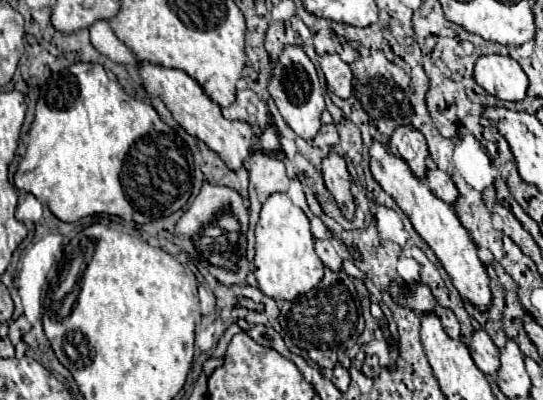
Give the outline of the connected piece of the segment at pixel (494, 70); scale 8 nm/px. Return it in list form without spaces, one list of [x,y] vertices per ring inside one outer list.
[[[481,56],[475,64],[475,80],[489,94],[501,100],[519,102],[527,96],[527,74],[509,56]]]

